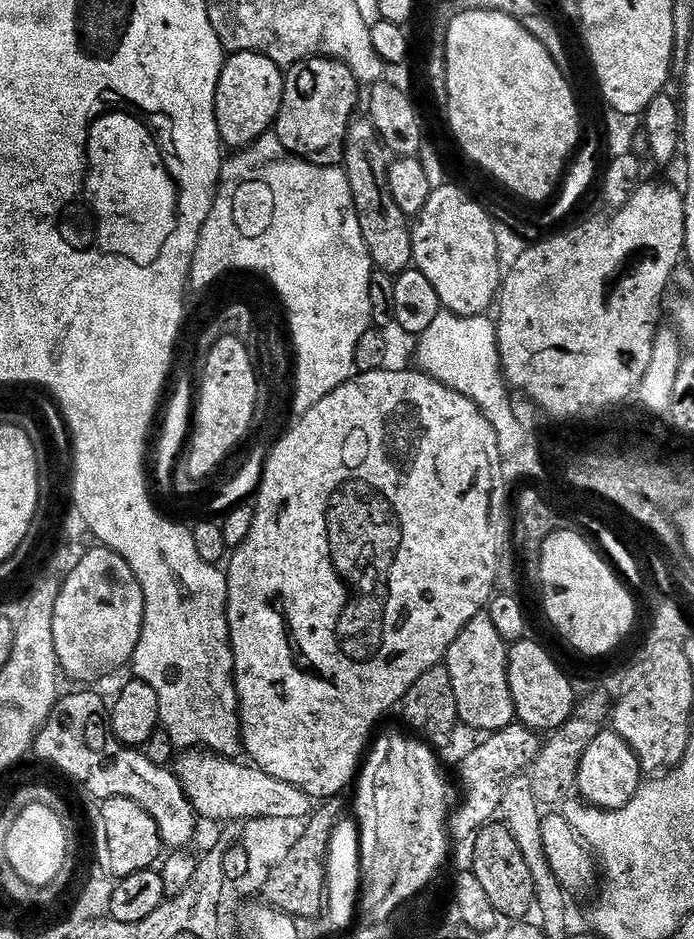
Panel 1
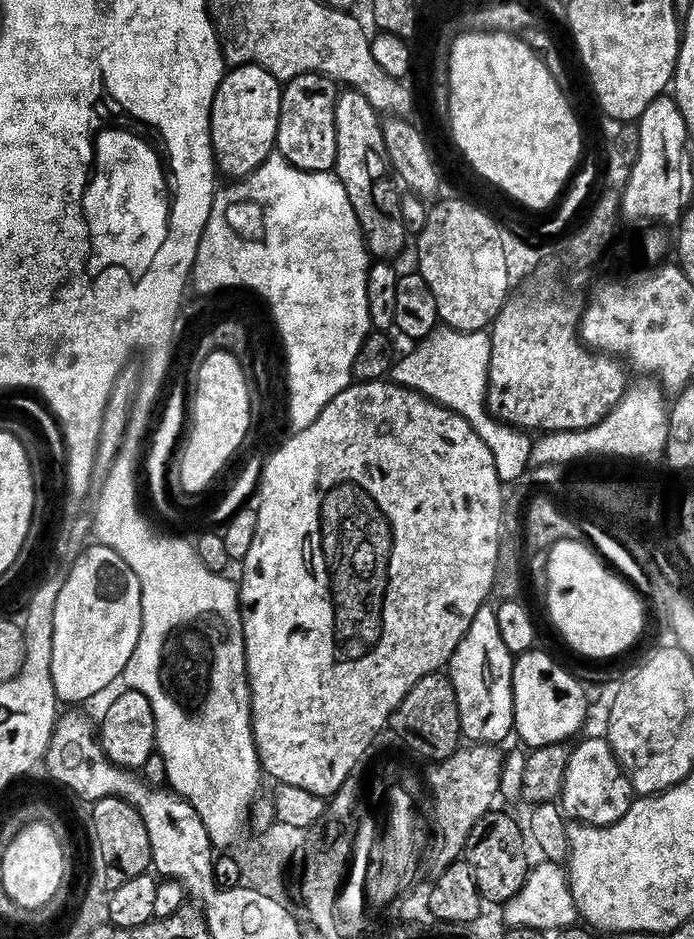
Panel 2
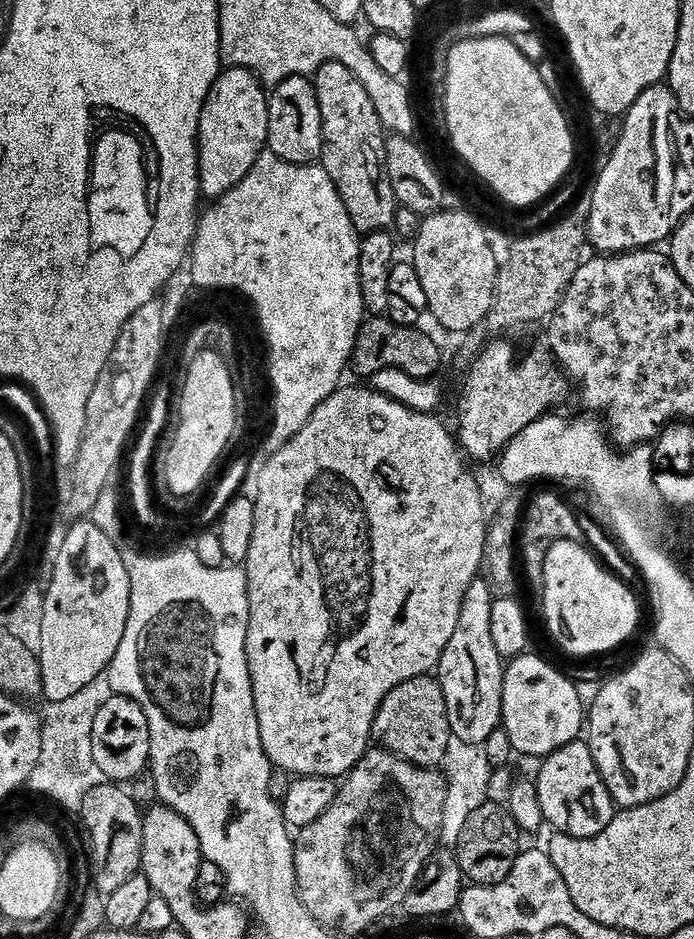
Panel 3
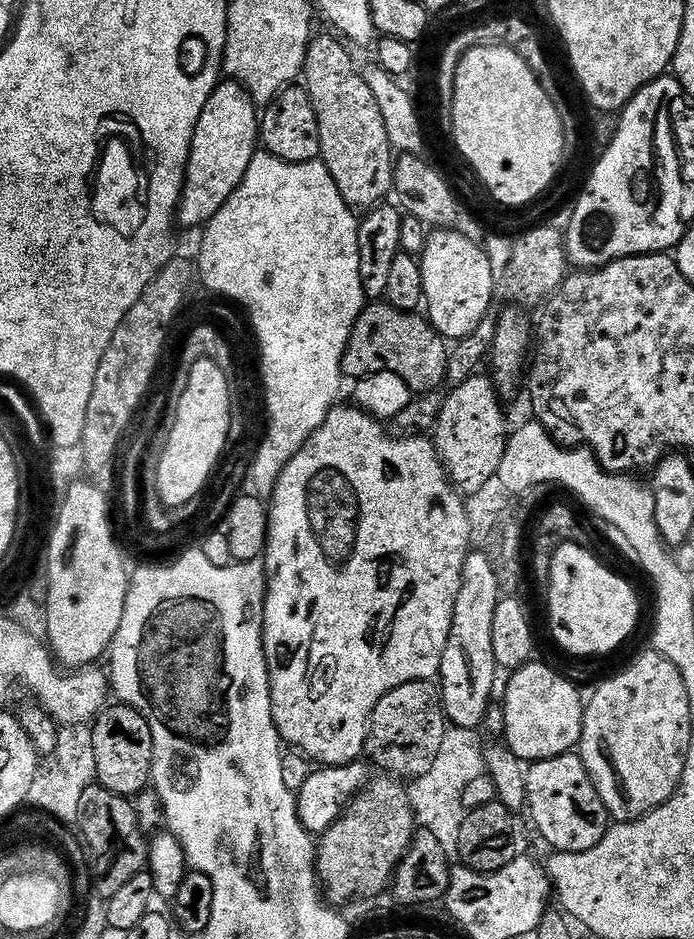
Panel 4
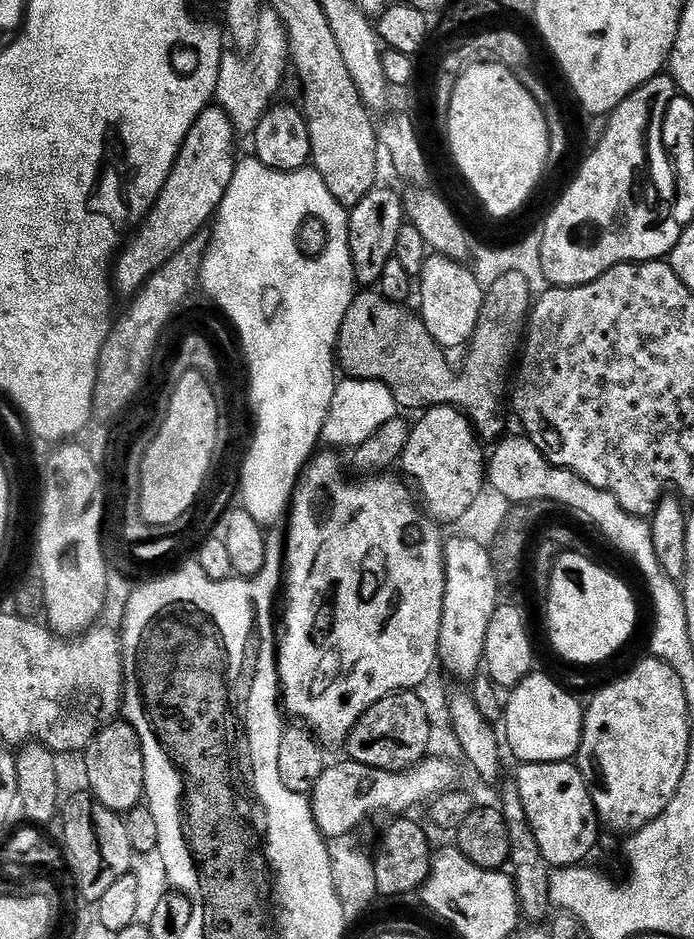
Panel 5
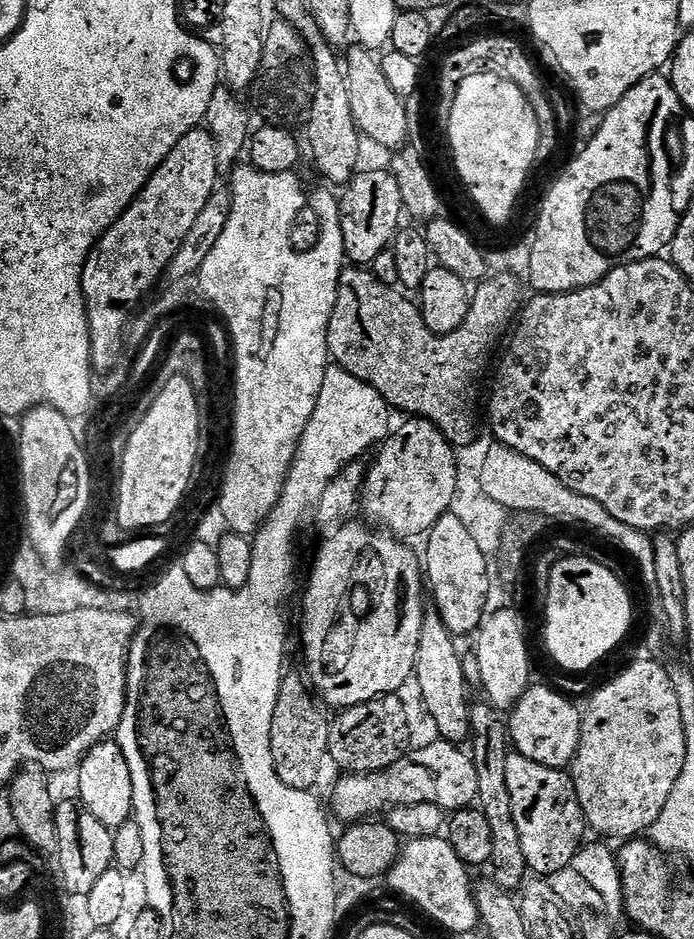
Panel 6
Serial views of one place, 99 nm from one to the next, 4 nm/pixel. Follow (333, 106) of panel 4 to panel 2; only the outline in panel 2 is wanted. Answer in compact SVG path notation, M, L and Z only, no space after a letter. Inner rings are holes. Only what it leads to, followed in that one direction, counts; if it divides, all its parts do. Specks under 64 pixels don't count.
M344 90L336 100L336 159L334 172L346 188L350 204L358 216L364 232L365 244L376 257L386 256L400 246L406 238L401 231L400 194L390 177L389 161L380 151L385 151L384 129L381 117L362 94Z

